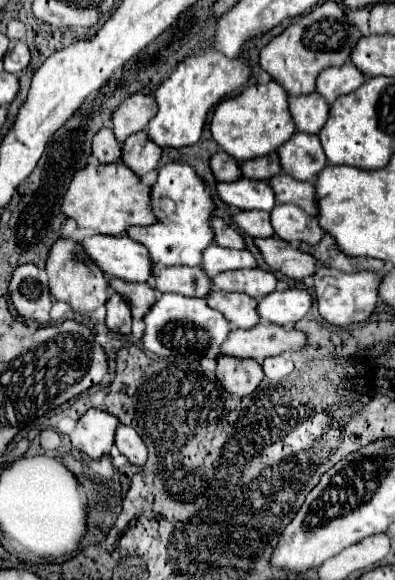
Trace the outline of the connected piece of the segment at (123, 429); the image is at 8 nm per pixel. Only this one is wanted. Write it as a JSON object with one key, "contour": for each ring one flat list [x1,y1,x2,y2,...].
{"contour":[[120,425,120,427,116,429,114,445,118,447,118,451,120,451,122,455,128,457,130,463,140,465,140,467,146,463,146,447,144,447,144,441,140,439,140,435,138,435,132,427]]}

